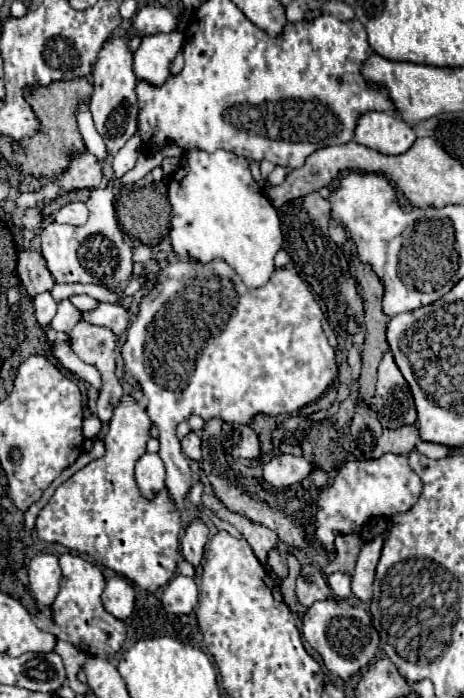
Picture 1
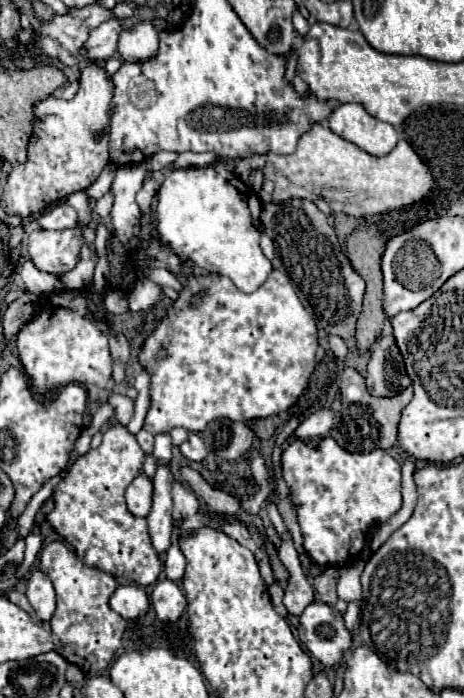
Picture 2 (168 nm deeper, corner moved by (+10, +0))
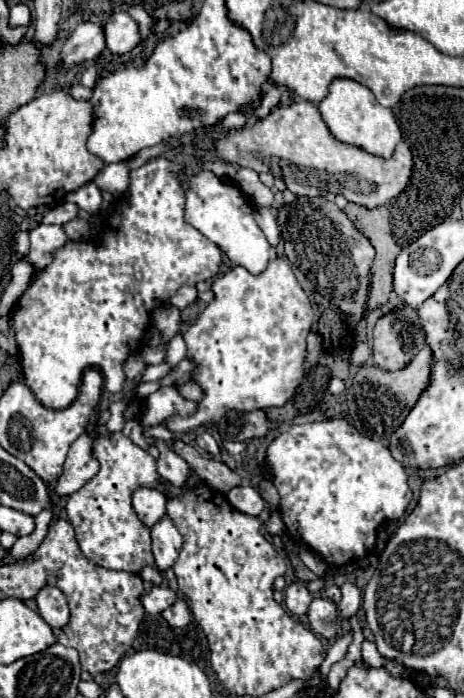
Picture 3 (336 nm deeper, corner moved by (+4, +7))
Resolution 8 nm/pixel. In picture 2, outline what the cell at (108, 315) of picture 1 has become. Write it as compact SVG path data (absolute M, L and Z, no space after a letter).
M140 278L140 288L134 288L132 294L128 296L130 302L130 310L138 312L138 310L146 310L150 306L154 306L160 300L162 292L158 288L158 284L154 284L148 278Z

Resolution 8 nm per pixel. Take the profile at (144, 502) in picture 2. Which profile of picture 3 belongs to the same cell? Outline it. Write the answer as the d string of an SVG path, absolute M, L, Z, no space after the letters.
M142 487L132 495L132 507L138 519L146 527L152 527L156 521L160 521L160 517L166 515L166 497L156 489Z

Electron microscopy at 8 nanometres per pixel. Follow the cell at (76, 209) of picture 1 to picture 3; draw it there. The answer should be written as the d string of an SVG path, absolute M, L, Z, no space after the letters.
M66 201L66 203L58 205L58 207L52 207L52 209L44 215L42 223L46 223L46 225L64 225L64 223L72 221L76 215L78 215L78 207L76 207L74 203L68 203L68 201Z

